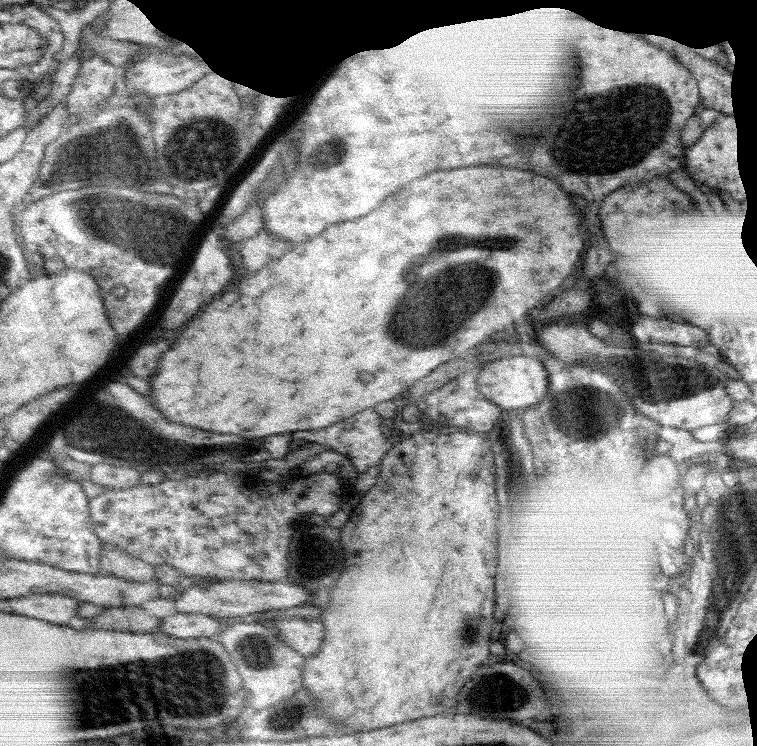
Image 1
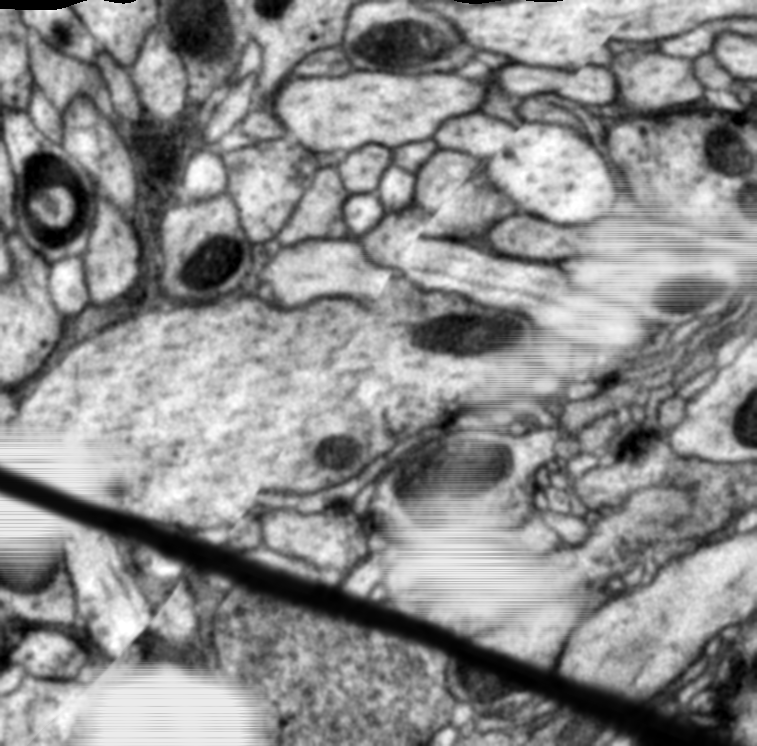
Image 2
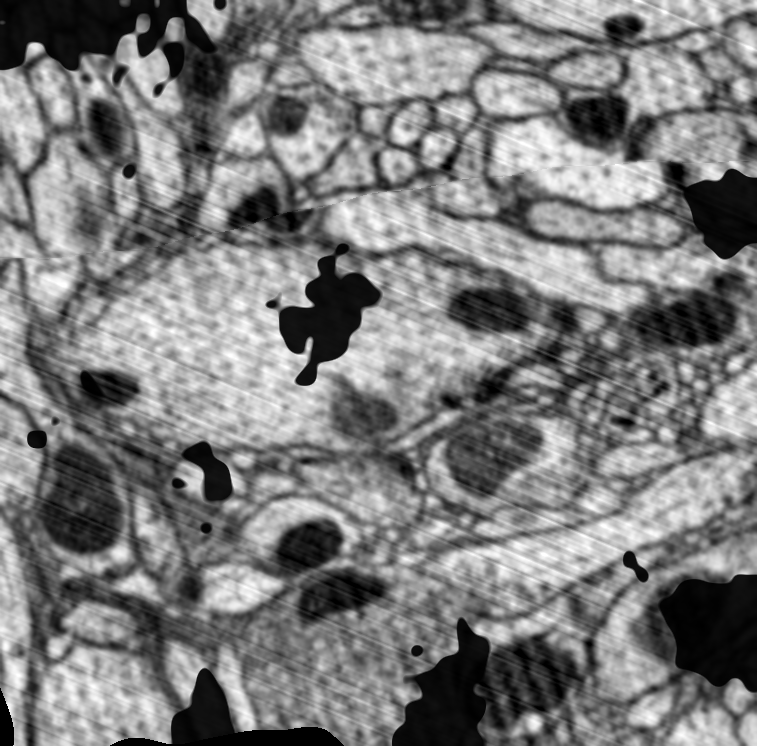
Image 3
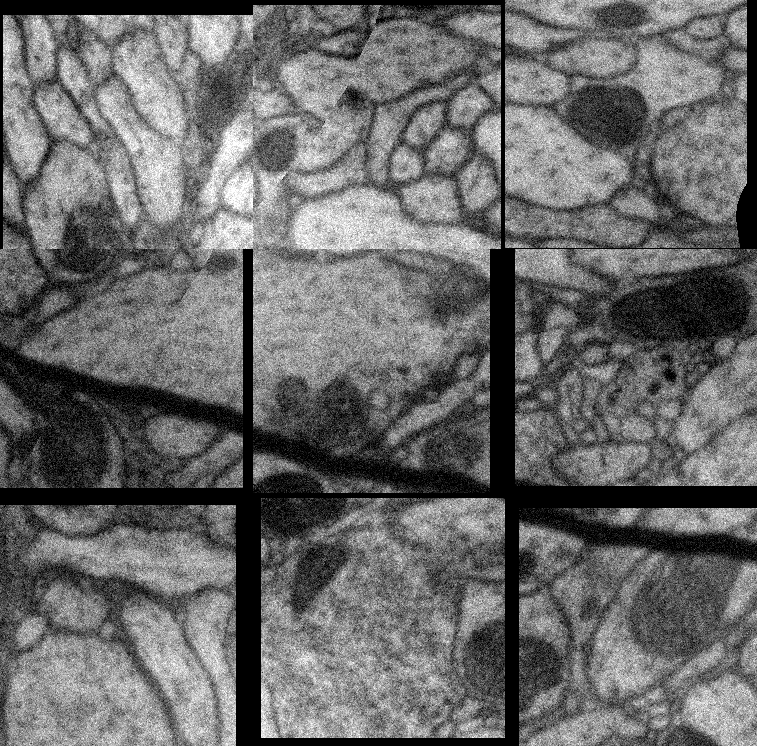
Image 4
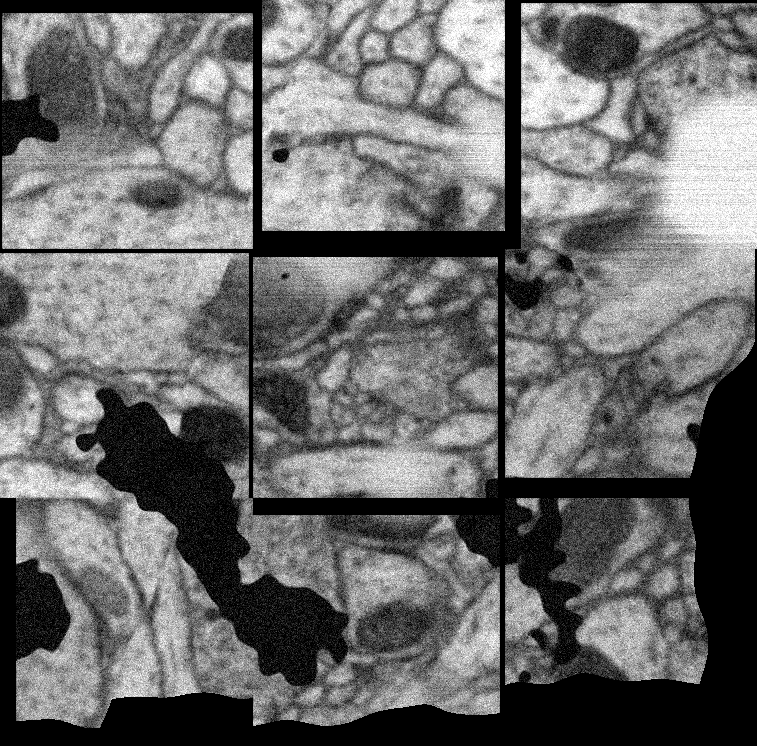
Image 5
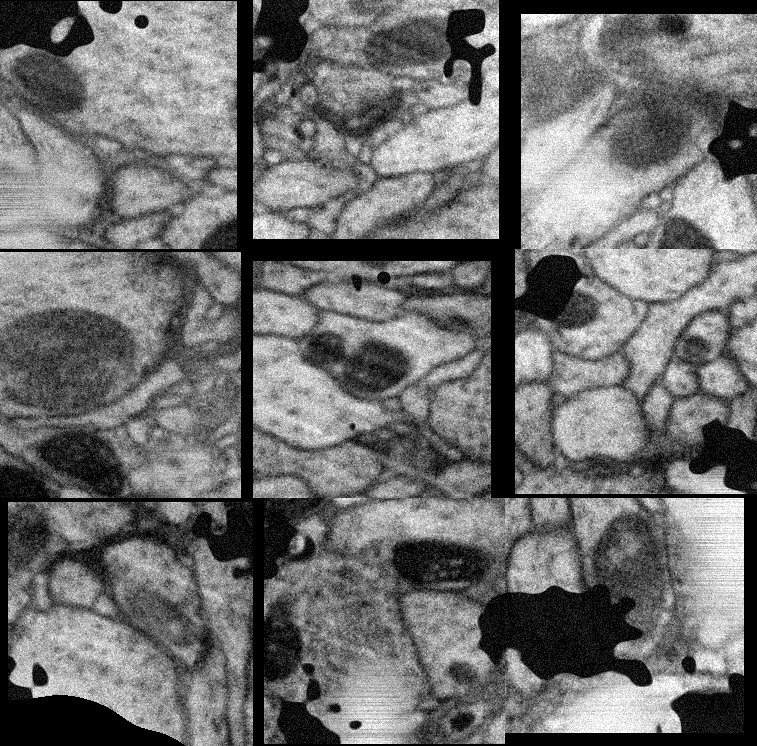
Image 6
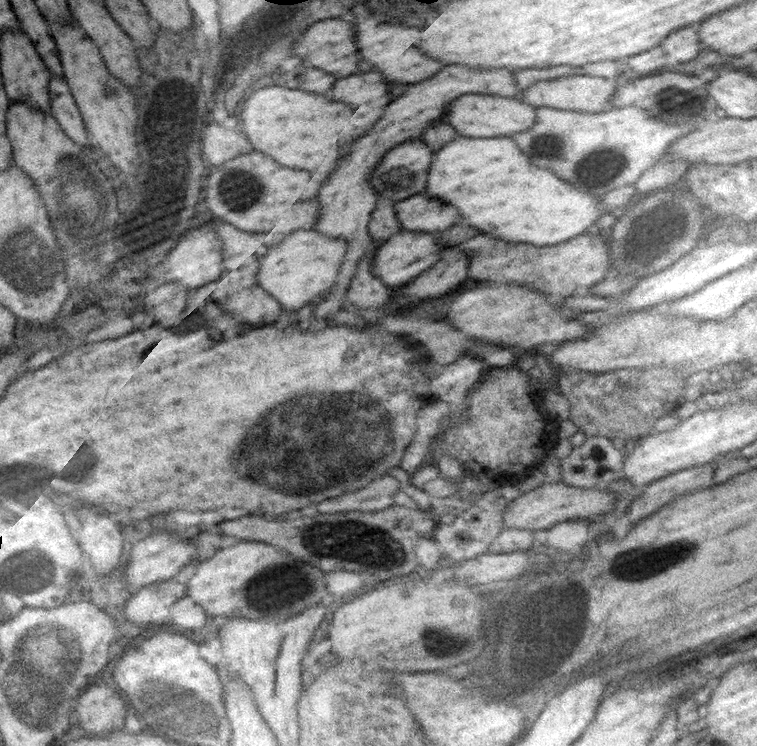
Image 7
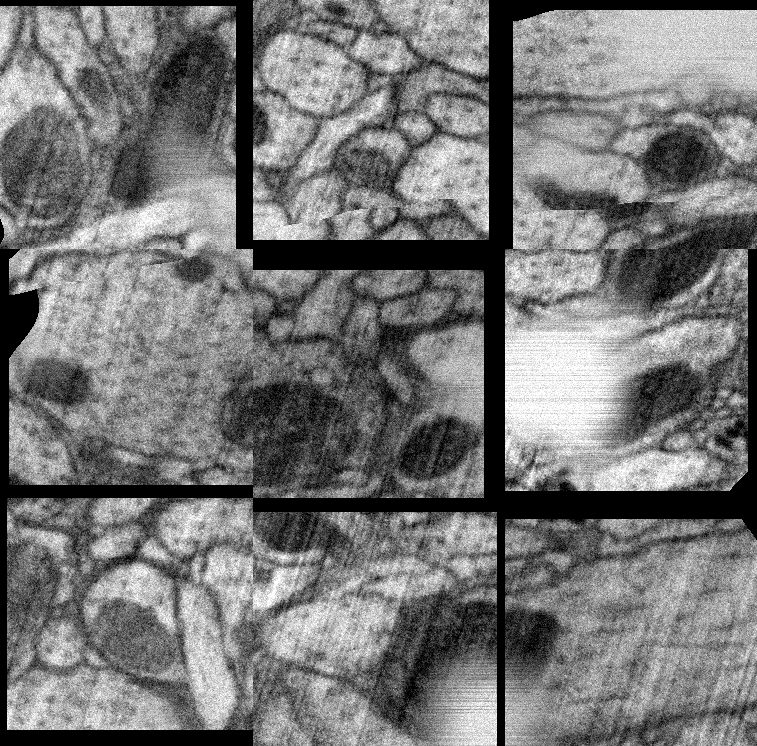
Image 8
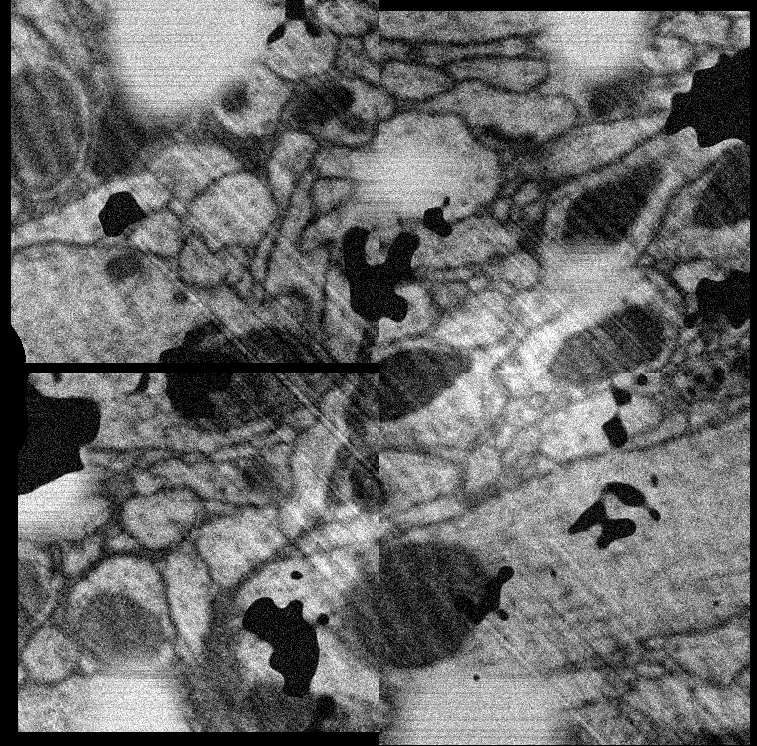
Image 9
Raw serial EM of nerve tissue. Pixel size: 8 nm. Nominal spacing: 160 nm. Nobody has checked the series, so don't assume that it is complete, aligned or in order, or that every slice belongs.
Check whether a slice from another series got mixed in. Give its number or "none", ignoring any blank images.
1

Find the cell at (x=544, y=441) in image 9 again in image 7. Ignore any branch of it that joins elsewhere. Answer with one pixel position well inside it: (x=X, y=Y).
(x=705, y=436)

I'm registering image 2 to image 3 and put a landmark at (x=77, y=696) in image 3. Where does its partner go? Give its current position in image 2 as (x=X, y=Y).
(x=19, y=741)

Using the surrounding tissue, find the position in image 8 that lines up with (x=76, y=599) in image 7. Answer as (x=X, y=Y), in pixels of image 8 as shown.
(x=62, y=521)

